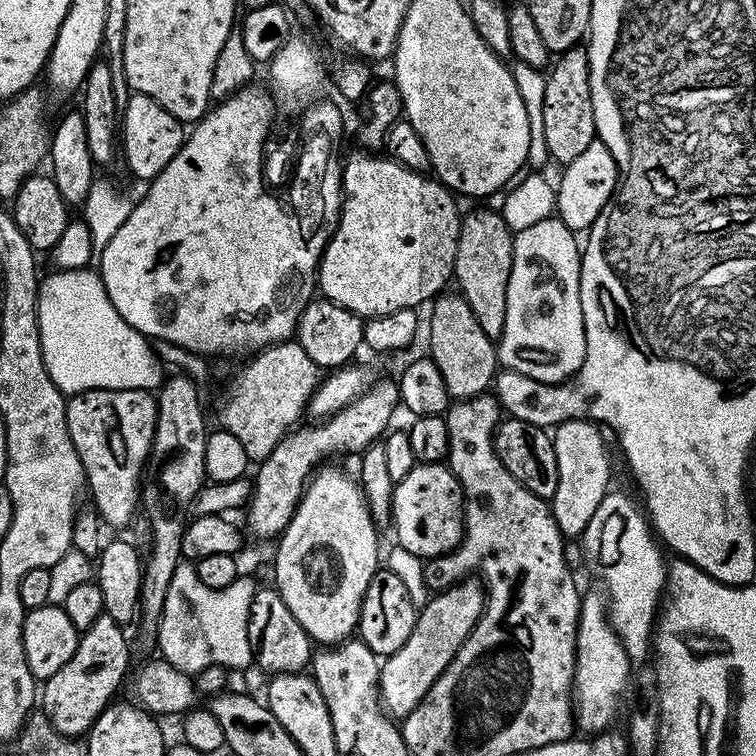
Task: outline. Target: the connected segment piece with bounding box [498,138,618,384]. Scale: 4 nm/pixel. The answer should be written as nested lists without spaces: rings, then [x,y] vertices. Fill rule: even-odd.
[[[597,138],[594,142],[590,142],[590,146],[586,146],[586,150],[582,154],[578,154],[578,158],[574,158],[574,162],[563,165],[559,182],[555,185],[556,207],[555,215],[557,218],[549,218],[544,221],[536,222],[534,226],[529,226],[521,232],[515,233],[512,237],[512,269],[510,270],[510,278],[512,286],[506,290],[506,326],[498,341],[498,360],[505,369],[521,372],[535,380],[541,380],[543,384],[558,384],[567,381],[576,375],[576,371],[582,366],[584,355],[586,354],[586,334],[584,333],[584,319],[582,318],[582,302],[580,301],[580,258],[582,255],[581,245],[576,244],[576,236],[568,228],[583,233],[592,227],[592,223],[598,218],[598,214],[602,214],[605,208],[611,204],[612,197],[616,194],[618,187],[618,173],[616,163],[614,162],[614,154],[610,154],[610,150],[606,150],[604,143]]]

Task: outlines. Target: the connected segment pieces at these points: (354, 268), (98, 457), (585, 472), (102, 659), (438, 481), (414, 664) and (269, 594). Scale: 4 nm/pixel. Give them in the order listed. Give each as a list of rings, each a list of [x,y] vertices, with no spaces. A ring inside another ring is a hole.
[[[355,151],[349,156],[347,153],[342,164],[340,221],[320,259],[319,295],[361,318],[394,314],[394,310],[419,309],[420,304],[427,305],[441,295],[445,291],[444,283],[453,279],[462,219],[461,209],[456,209],[457,197],[431,175],[410,170],[380,154]]]
[[[95,388],[89,392],[77,392],[67,401],[68,433],[78,450],[78,458],[84,467],[87,491],[92,491],[91,503],[100,513],[101,521],[112,528],[127,529],[138,511],[142,500],[142,480],[148,456],[152,452],[152,439],[156,429],[156,396],[142,388],[130,390],[106,390]]]
[[[573,418],[564,424],[557,424],[552,434],[558,486],[555,487],[550,507],[556,525],[568,540],[583,535],[590,518],[610,490],[610,458],[601,433],[601,425],[595,420]]]
[[[108,615],[100,616],[98,622],[90,626],[90,630],[79,633],[80,641],[74,654],[70,654],[70,662],[66,662],[66,666],[62,666],[58,674],[43,681],[42,711],[46,714],[46,718],[50,718],[54,730],[58,730],[64,736],[83,737],[91,732],[92,723],[100,717],[102,710],[113,703],[115,696],[112,695],[119,690],[120,683],[128,672],[128,640],[124,637],[124,632],[125,629],[114,618]]]
[[[417,463],[410,474],[406,474],[406,478],[395,485],[392,493],[391,527],[396,528],[395,543],[421,558],[445,556],[447,552],[459,548],[460,541],[464,539],[464,494],[455,474],[443,463]]]
[[[465,578],[449,588],[429,595],[424,607],[416,613],[414,630],[406,638],[406,646],[387,657],[380,666],[380,698],[389,716],[403,718],[410,715],[434,682],[450,666],[454,654],[474,630],[484,612],[484,585],[479,579]]]
[[[272,586],[257,587],[254,602],[250,602],[248,637],[255,667],[260,667],[267,674],[304,672],[314,655],[314,642],[306,634],[306,630],[298,626],[298,618],[290,614],[290,606],[282,602],[279,592]]]

